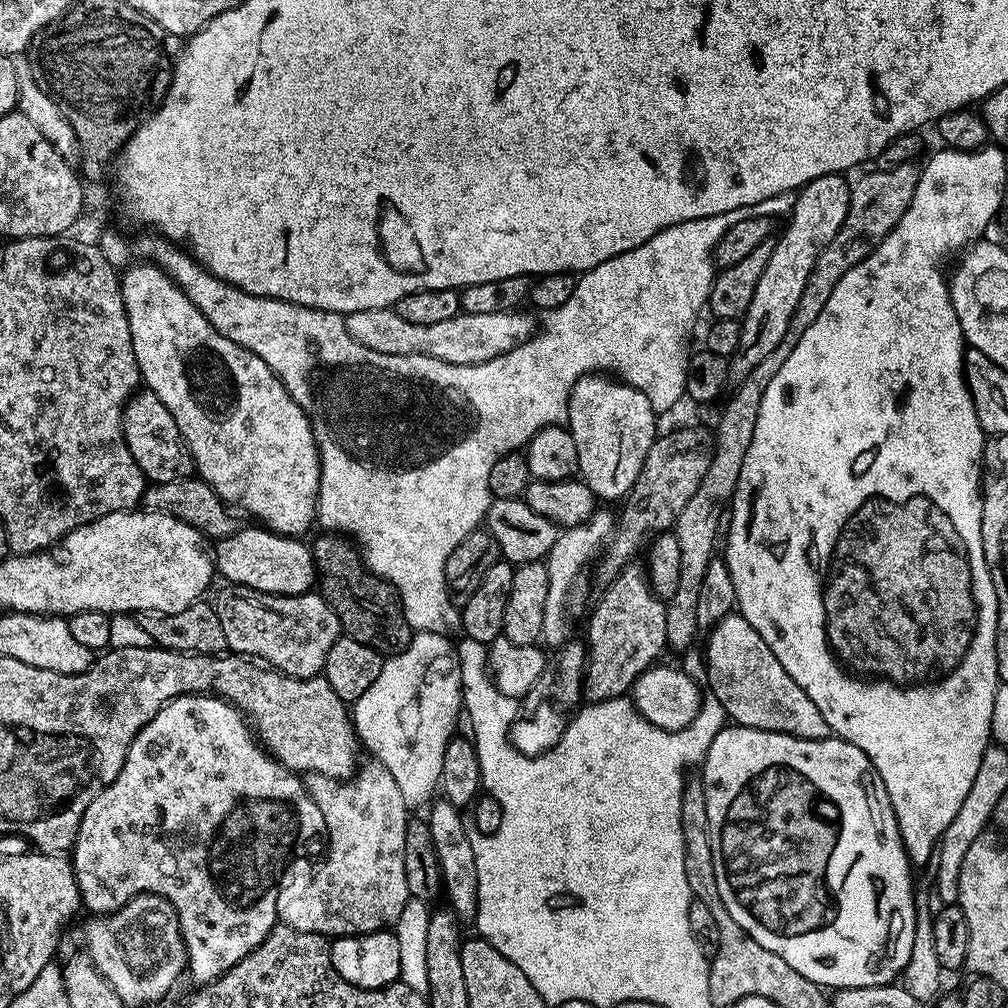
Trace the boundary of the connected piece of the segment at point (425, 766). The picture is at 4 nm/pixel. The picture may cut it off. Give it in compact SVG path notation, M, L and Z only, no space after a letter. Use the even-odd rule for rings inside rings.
M416 632L406 650L385 659L382 674L378 674L374 686L370 686L370 690L366 690L366 694L362 694L362 698L351 705L350 715L356 726L356 739L367 751L368 748L372 751L371 755L378 763L390 770L394 782L398 782L402 802L406 802L409 809L423 809L437 795L442 758L457 731L456 719L459 716L461 719L463 702L462 670L456 644L449 637L433 632Z

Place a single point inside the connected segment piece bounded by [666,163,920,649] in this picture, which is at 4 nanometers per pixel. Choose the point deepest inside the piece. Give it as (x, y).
(879, 199)

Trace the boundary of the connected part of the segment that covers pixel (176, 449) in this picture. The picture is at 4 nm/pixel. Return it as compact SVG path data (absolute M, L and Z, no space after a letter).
M140 390L129 398L124 408L124 437L126 446L130 446L130 454L134 454L134 462L138 462L151 483L174 482L193 475L192 455L178 430L178 422L174 422L158 394Z

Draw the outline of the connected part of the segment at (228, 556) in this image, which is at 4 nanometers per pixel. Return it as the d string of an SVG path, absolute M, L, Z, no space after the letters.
M242 526L225 540L219 541L214 548L214 568L225 576L228 584L236 584L240 588L249 588L265 592L271 596L301 596L304 592L313 591L317 583L316 563L312 557L311 547L303 539L295 536L279 536L263 526Z

